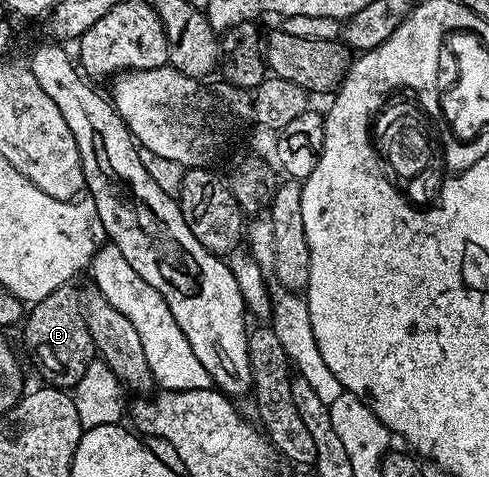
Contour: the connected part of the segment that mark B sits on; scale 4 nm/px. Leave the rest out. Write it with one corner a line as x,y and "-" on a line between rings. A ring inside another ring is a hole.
68,283
59,290
51,290
47,298
28,309
23,320
25,344
33,351
41,367
41,376
45,379
42,381
46,385
66,390
76,389
87,366
95,359
91,330
87,330
85,311
81,305
82,289
73,287
72,283

